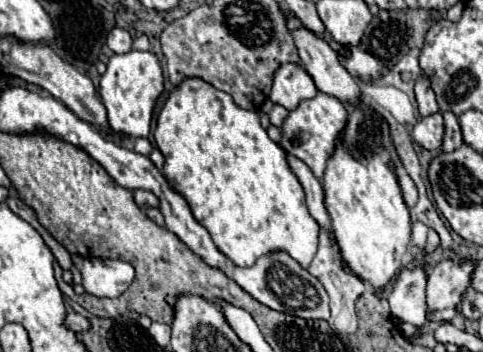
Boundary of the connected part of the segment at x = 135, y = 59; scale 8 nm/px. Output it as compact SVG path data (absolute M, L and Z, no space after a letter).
M128 51L124 55L112 55L108 69L100 79L100 101L108 111L108 125L112 133L126 137L148 137L154 103L164 91L162 67L150 51Z

